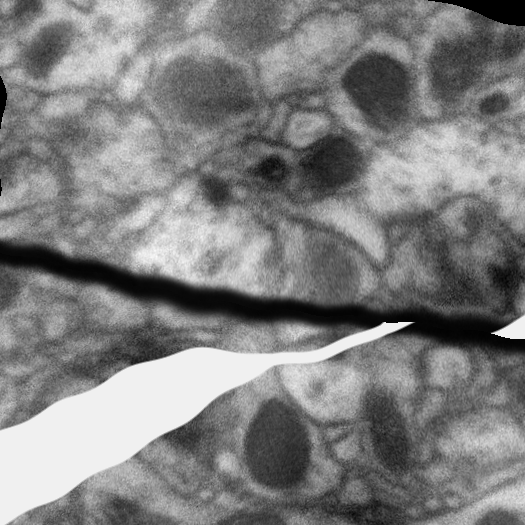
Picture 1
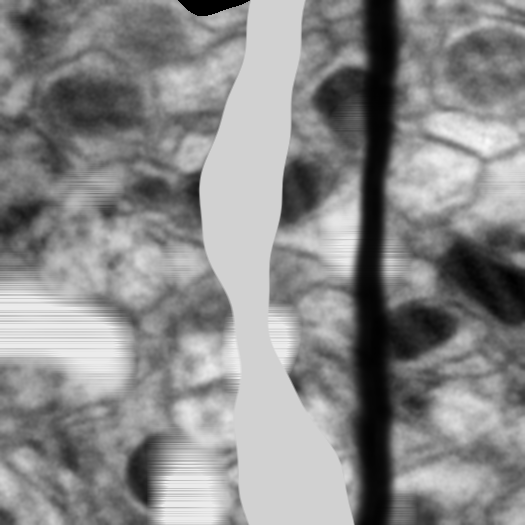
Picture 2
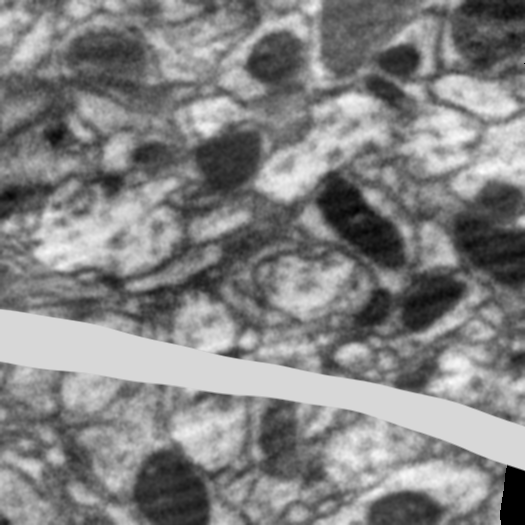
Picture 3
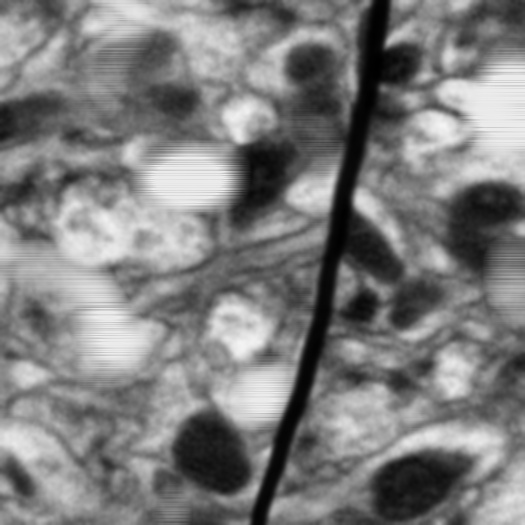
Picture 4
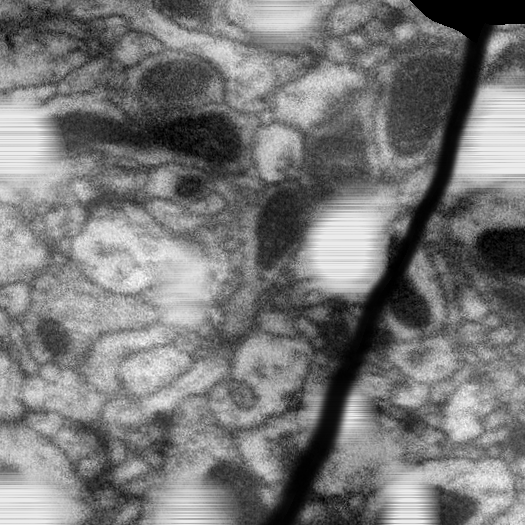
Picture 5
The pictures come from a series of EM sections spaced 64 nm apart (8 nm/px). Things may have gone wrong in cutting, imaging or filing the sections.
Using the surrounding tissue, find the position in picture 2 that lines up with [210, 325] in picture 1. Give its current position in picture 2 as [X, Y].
[108, 397]

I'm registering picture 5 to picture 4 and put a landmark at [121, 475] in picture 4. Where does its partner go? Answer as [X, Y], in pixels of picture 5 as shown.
[135, 505]

